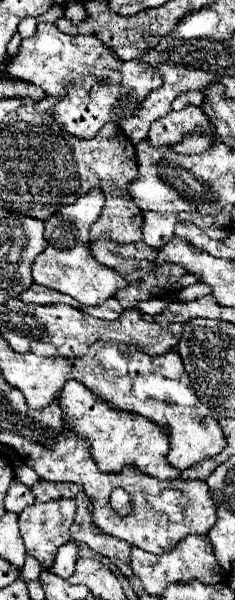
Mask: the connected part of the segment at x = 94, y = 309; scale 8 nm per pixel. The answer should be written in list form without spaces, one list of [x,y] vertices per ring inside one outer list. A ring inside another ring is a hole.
[[[108,298],[100,306],[78,306],[78,308],[82,308],[84,312],[88,312],[90,316],[104,318],[104,320],[116,320],[116,316],[120,316],[122,310],[124,310],[116,298]]]

